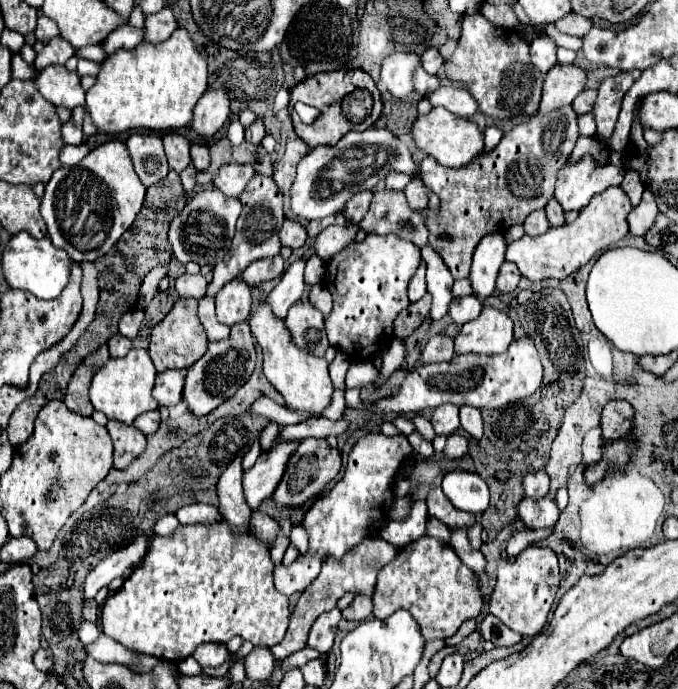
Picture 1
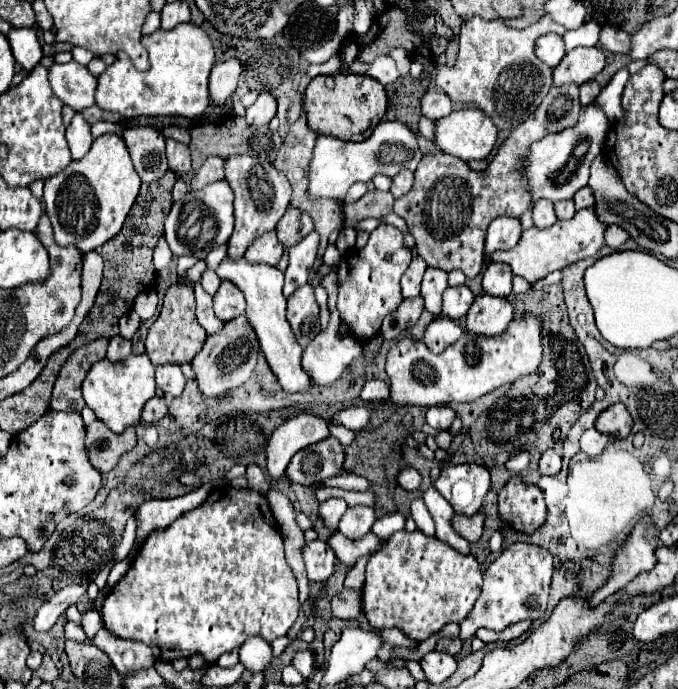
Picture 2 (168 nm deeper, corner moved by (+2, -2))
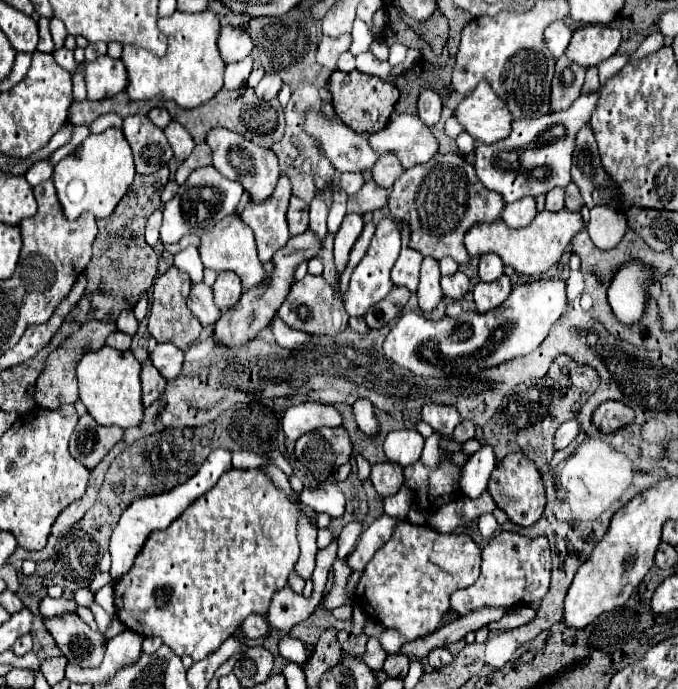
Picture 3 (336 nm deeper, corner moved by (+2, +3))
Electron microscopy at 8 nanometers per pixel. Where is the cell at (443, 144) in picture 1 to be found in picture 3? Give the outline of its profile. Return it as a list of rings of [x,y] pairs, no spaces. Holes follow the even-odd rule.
[[[480,83],[476,91],[464,97],[454,111],[454,117],[468,135],[488,145],[504,139],[512,123],[508,109],[502,105],[502,99],[494,95],[488,83]]]

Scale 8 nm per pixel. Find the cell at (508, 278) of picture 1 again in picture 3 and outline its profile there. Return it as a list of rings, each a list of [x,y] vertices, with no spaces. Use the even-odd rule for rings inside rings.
[[[482,255],[480,257],[480,279],[484,283],[492,283],[504,275],[504,263],[498,255]]]

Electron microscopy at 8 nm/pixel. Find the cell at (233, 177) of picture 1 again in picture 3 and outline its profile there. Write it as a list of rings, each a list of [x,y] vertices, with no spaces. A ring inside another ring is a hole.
[[[206,143],[196,145],[194,151],[192,151],[192,155],[178,167],[174,181],[176,181],[178,185],[182,185],[192,171],[196,171],[196,169],[200,169],[200,167],[208,167],[208,165],[212,165],[212,151],[210,151],[210,147],[208,147]]]

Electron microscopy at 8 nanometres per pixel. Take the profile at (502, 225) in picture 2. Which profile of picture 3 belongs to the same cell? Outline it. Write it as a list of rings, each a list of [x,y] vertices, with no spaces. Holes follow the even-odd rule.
[[[520,199],[516,203],[508,203],[502,211],[502,221],[510,229],[526,227],[536,217],[536,199]]]

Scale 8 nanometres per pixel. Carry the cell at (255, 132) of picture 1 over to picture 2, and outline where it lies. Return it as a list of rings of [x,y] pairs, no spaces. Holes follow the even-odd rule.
[[[262,92],[258,100],[246,110],[246,120],[248,124],[262,126],[268,124],[276,114],[276,98],[270,92]]]

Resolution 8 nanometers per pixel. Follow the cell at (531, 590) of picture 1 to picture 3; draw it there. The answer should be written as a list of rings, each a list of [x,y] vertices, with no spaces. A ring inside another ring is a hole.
[[[500,531],[494,535],[482,551],[482,573],[478,581],[464,589],[452,593],[452,609],[458,615],[468,615],[472,611],[484,607],[498,607],[508,609],[518,603],[528,603],[536,607],[544,595],[548,593],[550,585],[550,543],[546,537],[522,537],[518,533]]]

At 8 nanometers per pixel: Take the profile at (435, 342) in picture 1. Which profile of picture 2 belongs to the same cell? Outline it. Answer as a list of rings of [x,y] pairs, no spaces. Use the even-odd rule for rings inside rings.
[[[438,316],[438,318],[428,326],[428,330],[426,330],[426,334],[424,334],[424,342],[426,342],[426,346],[428,346],[432,352],[440,354],[446,346],[450,346],[452,342],[456,342],[460,336],[462,336],[462,326],[460,326],[458,322],[448,320],[448,318],[444,318],[444,316]]]

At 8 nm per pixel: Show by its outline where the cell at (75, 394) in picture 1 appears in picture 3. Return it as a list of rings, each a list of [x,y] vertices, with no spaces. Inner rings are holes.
[[[84,323],[84,327],[80,327],[78,333],[70,335],[56,351],[52,351],[46,359],[46,369],[42,371],[38,383],[36,383],[36,401],[40,407],[48,407],[48,409],[54,409],[54,407],[60,407],[64,403],[70,403],[74,405],[80,397],[78,393],[78,381],[76,381],[76,365],[78,361],[90,353],[90,351],[96,351],[100,347],[104,347],[106,343],[106,337],[110,333],[116,331],[116,325],[114,323]]]

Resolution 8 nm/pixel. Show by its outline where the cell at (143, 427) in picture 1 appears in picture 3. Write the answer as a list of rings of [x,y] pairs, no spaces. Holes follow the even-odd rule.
[[[146,363],[142,367],[142,403],[144,407],[150,407],[156,399],[160,399],[166,391],[166,379],[150,365]]]

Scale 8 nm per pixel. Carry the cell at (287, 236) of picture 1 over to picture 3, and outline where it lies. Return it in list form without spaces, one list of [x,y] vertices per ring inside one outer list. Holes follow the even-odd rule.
[[[290,197],[286,219],[288,219],[290,235],[292,237],[302,235],[308,229],[308,205],[298,197]]]

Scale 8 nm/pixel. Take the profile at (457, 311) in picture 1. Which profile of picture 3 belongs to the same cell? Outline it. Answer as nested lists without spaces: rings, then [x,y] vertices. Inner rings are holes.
[[[456,271],[450,277],[442,277],[442,291],[448,301],[460,301],[468,293],[468,277],[462,271]]]

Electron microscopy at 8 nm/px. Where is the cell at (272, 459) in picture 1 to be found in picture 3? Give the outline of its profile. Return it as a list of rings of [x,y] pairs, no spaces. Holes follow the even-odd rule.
[[[302,403],[288,407],[282,417],[282,431],[286,439],[300,439],[320,427],[340,427],[342,417],[332,405],[324,403]]]

